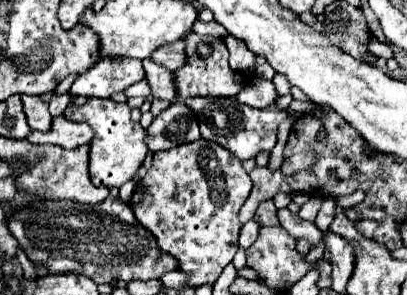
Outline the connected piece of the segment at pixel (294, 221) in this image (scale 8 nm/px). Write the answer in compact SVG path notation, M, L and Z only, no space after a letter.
M280 209L278 211L278 219L280 225L294 237L294 239L306 239L312 243L312 247L316 247L322 239L322 231L312 223L312 221L304 221L298 215L290 213L288 209Z

